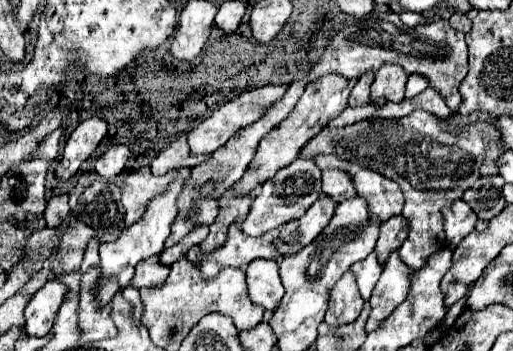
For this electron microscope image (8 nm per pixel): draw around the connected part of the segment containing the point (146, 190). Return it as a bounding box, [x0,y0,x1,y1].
[123,167,191,225]

